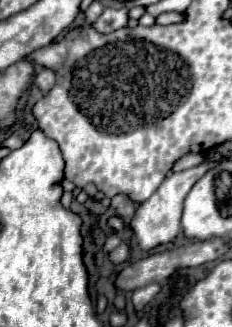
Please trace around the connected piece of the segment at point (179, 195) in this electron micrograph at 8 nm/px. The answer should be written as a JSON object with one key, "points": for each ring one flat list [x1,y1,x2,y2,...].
{"points":[[202,162,200,166,194,166,190,170,172,172,170,176,164,178,160,188,146,202,142,202,136,208,134,218,130,220,130,228,132,228,134,236,136,236,136,242,138,242,140,250,152,250,158,244,168,244,178,236,178,232,180,232,180,216,182,216,182,202,184,202,186,194,190,192,190,186,194,186,194,182,198,178,202,178,202,174,206,174,206,170,210,166,216,166,216,164]]}

